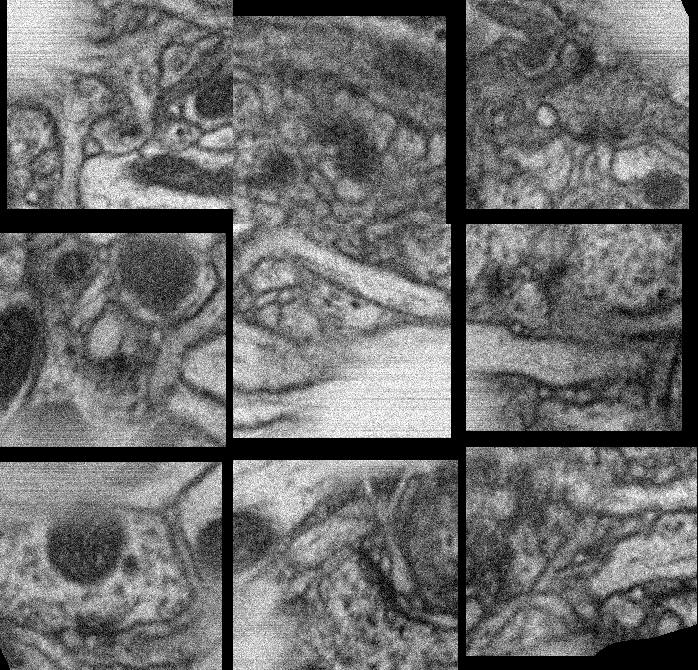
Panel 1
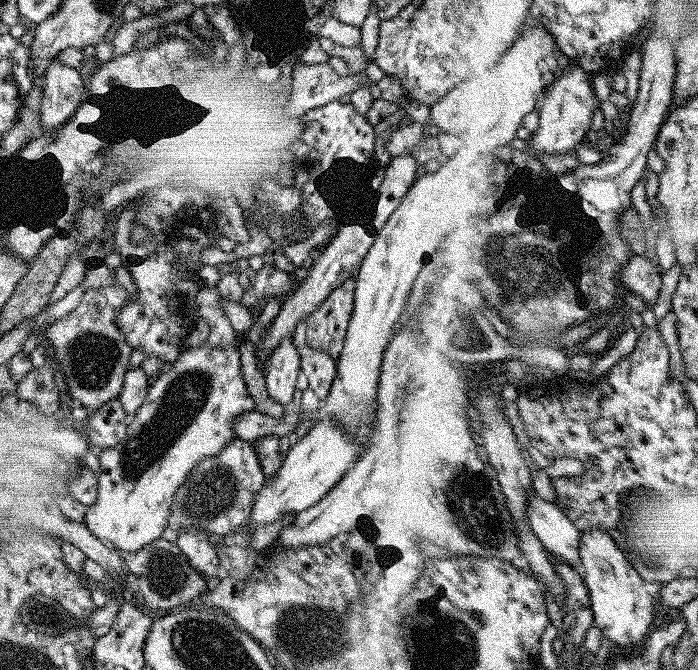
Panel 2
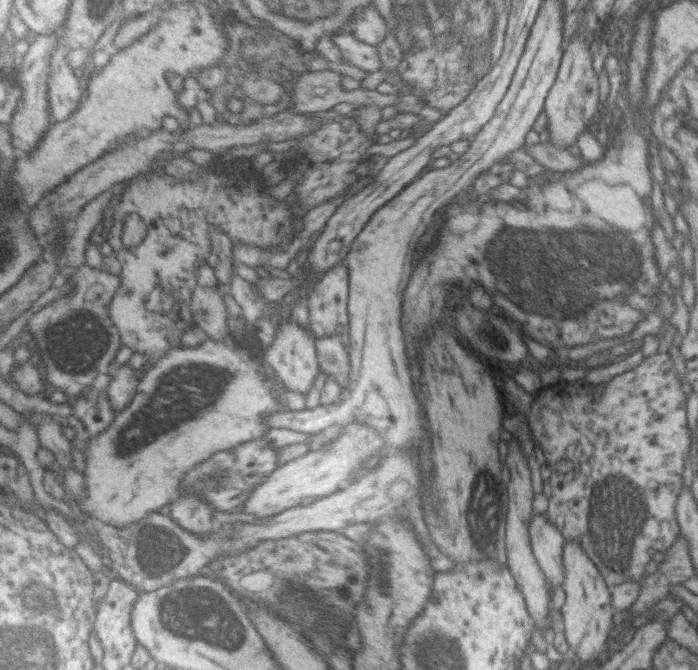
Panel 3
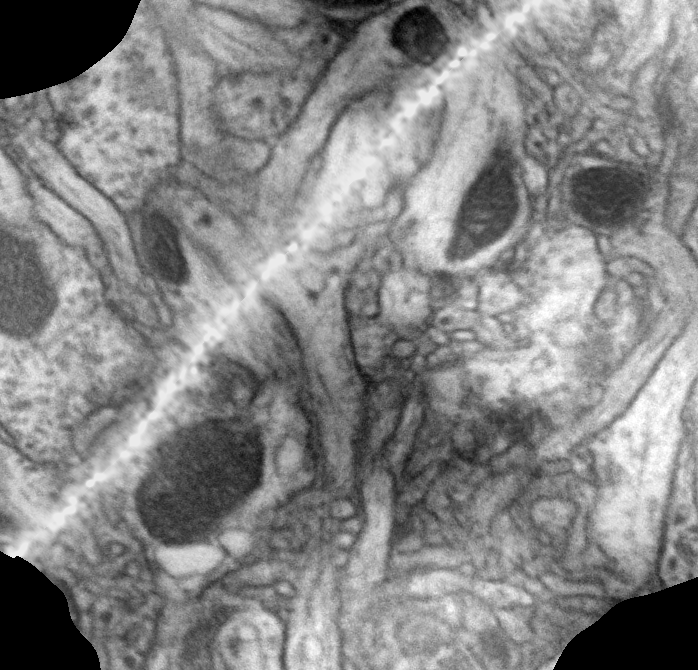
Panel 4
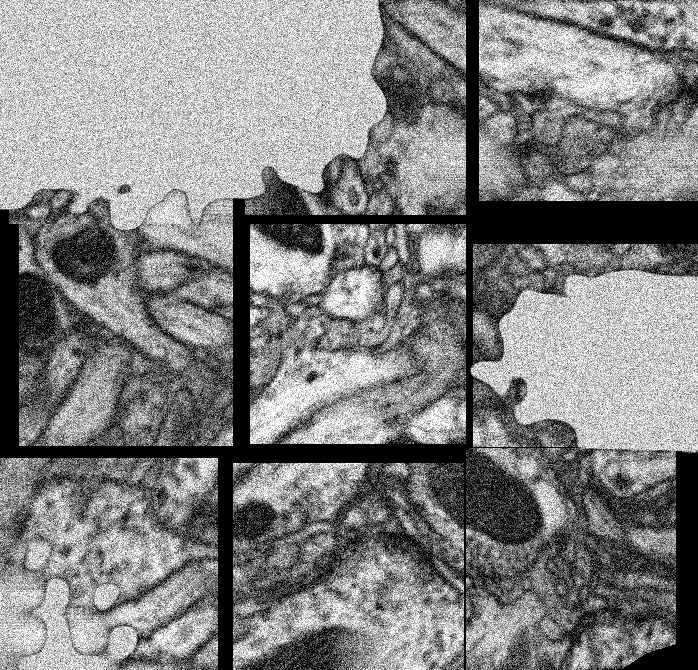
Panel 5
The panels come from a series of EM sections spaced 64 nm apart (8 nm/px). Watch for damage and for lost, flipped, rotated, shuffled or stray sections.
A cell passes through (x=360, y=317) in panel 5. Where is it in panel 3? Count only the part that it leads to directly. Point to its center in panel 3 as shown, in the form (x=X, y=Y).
(x=296, y=358)

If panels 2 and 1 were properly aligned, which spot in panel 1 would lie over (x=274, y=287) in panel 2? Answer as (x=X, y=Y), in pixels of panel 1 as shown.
(x=343, y=234)

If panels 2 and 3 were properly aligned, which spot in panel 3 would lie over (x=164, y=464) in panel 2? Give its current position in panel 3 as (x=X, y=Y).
(x=160, y=450)

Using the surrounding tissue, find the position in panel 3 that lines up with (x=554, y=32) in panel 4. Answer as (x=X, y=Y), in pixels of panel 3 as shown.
(x=33, y=518)

